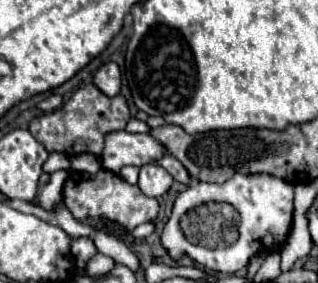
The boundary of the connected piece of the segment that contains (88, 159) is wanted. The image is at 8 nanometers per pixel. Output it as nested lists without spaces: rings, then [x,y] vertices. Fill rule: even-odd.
[[[81,153],[81,155],[73,155],[69,161],[71,161],[71,169],[75,169],[75,171],[93,173],[93,171],[99,171],[101,169],[101,161],[99,161],[97,155]]]

